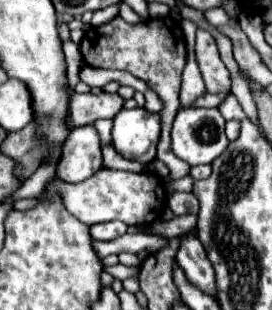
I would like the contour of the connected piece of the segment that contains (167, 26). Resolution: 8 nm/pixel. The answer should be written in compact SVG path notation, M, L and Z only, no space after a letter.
M116 16L108 24L102 24L98 28L88 28L80 42L80 52L88 66L106 68L106 70L126 70L132 76L144 80L164 100L164 110L159 113L161 134L156 158L164 162L170 170L168 178L164 180L166 184L188 176L190 164L180 160L170 147L172 123L180 108L178 94L182 84L182 70L186 66L186 40L178 22L172 16L164 16L164 18L150 18L140 24L128 24L120 16Z

